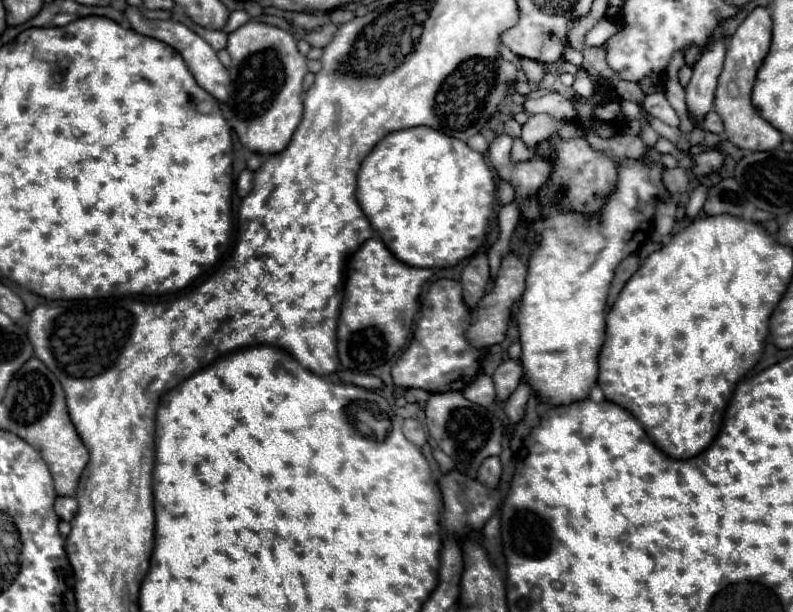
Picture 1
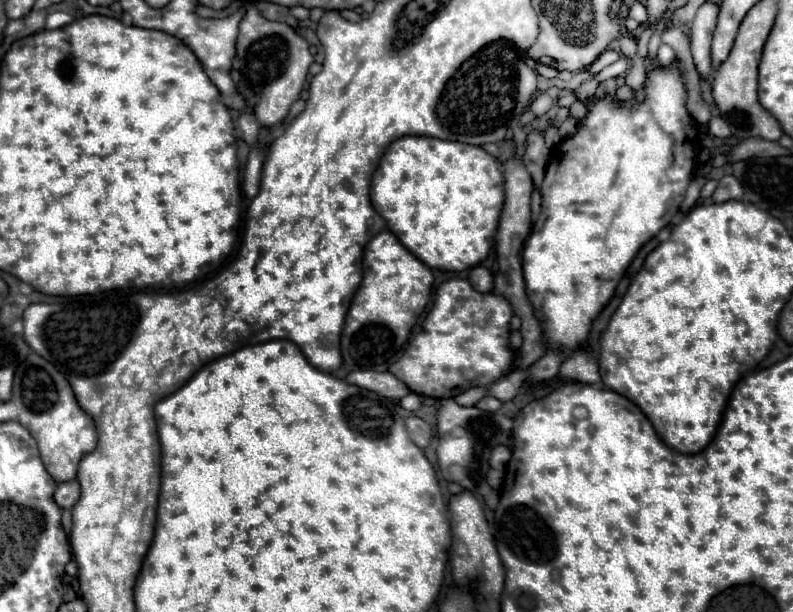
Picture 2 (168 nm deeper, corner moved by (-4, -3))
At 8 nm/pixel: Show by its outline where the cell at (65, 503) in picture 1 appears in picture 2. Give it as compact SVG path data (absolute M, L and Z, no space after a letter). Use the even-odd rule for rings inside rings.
M77 480L59 482L53 498L61 508L71 508L71 504L75 504L75 500L79 498L79 482Z

